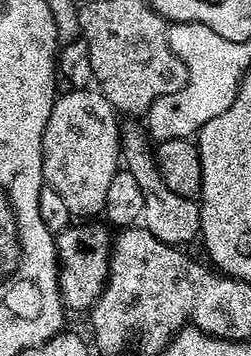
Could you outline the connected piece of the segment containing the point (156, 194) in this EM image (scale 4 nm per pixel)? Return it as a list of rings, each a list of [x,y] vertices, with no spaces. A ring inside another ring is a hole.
[[[142,124],[126,125],[121,129],[121,165],[141,186],[141,195],[145,195],[145,211],[141,218],[142,228],[147,229],[157,239],[167,245],[187,247],[191,240],[201,233],[199,224],[200,206],[192,198],[177,195],[177,191],[169,191],[165,187],[165,179],[155,165],[155,151],[152,138]]]

